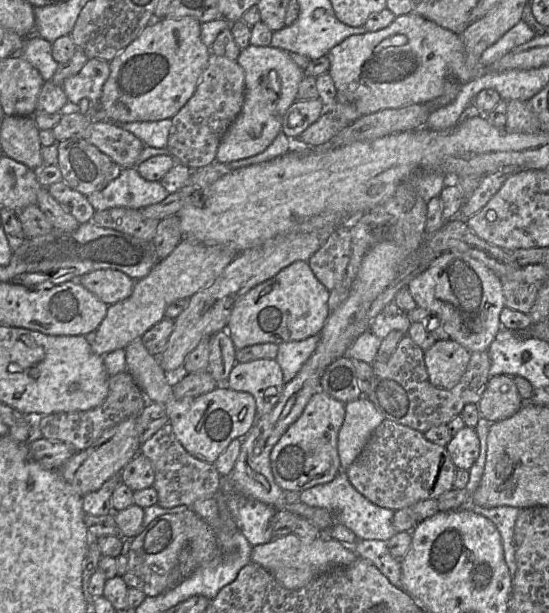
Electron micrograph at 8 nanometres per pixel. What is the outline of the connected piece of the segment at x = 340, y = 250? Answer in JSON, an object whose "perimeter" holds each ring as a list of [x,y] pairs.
{"perimeter":[[[350,224],[340,225],[308,260],[317,279],[329,290],[345,278],[352,253]]]}

